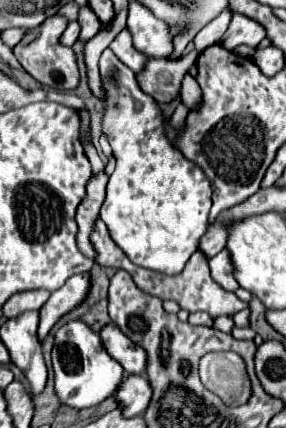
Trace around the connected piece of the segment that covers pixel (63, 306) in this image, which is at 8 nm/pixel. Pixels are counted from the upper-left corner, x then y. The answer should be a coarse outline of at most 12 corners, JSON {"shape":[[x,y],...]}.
{"shape":[[90,272],[66,280],[39,311],[38,340],[78,308],[90,292]]}

